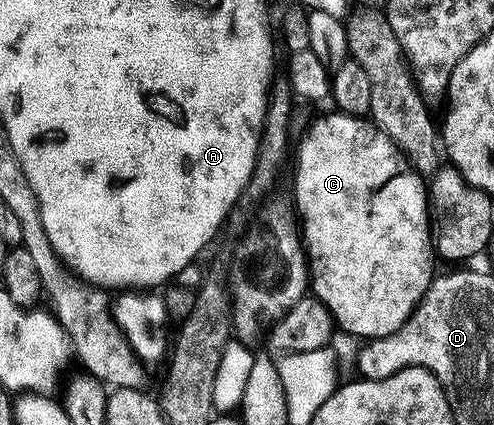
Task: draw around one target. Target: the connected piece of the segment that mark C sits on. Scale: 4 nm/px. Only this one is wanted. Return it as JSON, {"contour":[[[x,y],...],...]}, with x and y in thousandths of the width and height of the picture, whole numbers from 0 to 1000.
{"contour":[[[672,266],[658,271],[617,318],[609,348],[601,355],[601,405],[593,412],[593,456],[589,468],[597,480],[599,501],[605,508],[607,541],[613,546],[613,579],[626,624],[626,654],[630,685],[648,704],[664,732],[674,739],[674,758],[690,769],[706,788],[733,788],[733,800],[771,798],[777,788],[800,784],[836,739],[838,727],[860,682],[881,654],[877,638],[877,609],[881,612],[881,584],[872,560],[872,499],[868,494],[868,464],[864,431],[856,414],[836,395],[834,384],[822,372],[816,355],[796,336],[791,322],[763,299],[763,292],[739,275],[721,271],[694,271]]]}

